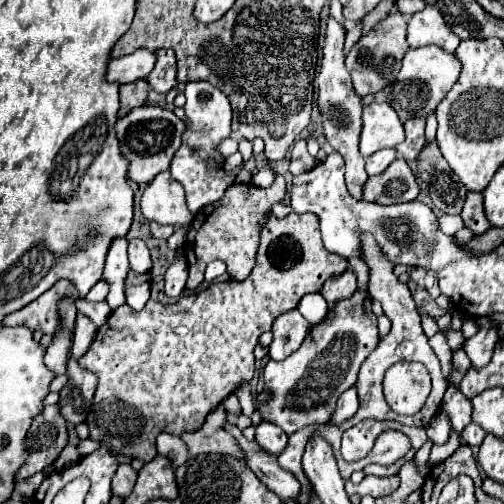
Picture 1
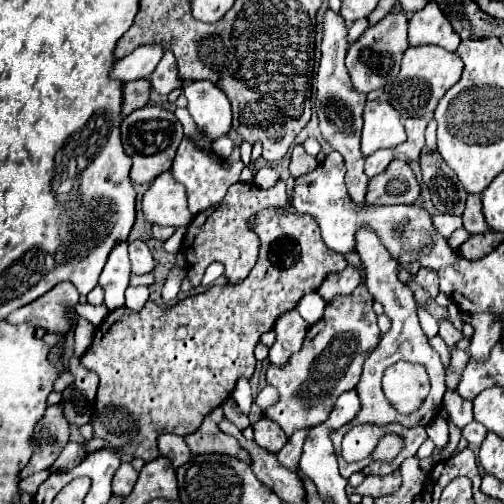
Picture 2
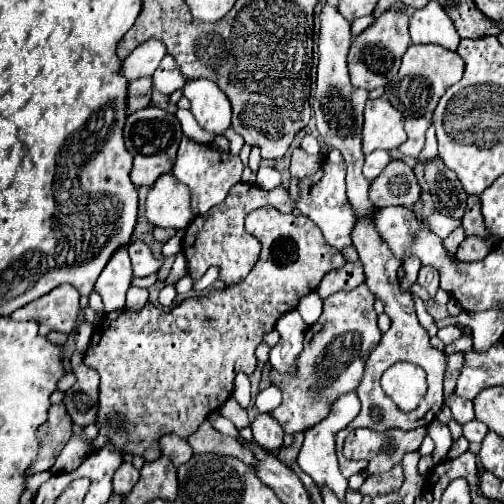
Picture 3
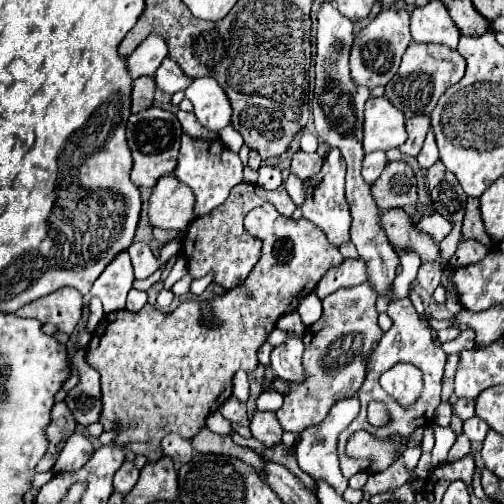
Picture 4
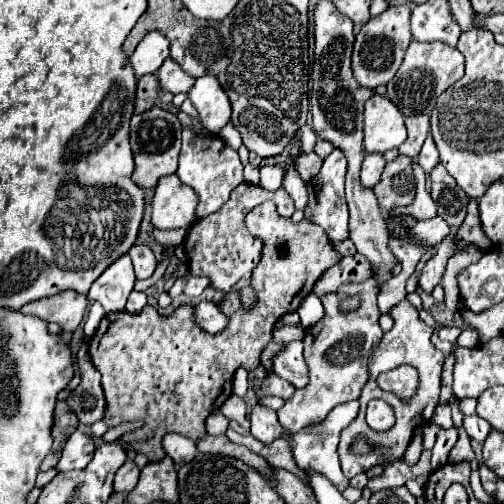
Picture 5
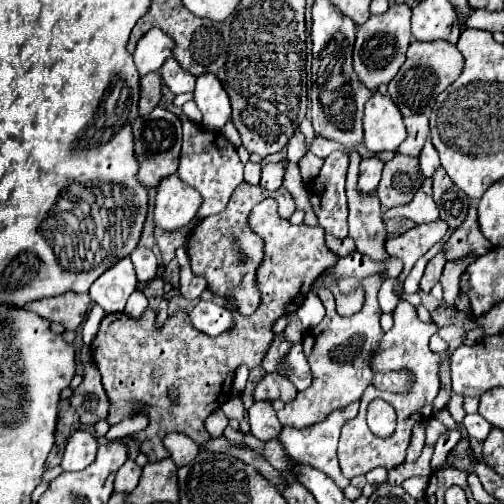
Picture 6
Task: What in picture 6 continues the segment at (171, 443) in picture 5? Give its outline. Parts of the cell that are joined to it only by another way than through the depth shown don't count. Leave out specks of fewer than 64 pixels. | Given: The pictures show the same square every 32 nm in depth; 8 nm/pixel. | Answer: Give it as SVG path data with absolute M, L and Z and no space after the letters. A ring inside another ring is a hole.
M178 432L168 434L168 436L164 438L164 444L166 444L166 448L170 450L172 460L174 460L176 466L186 466L186 464L192 462L192 460L198 456L198 452L200 452L200 446L198 446L192 438L188 438L188 436L184 436L184 434L178 434Z

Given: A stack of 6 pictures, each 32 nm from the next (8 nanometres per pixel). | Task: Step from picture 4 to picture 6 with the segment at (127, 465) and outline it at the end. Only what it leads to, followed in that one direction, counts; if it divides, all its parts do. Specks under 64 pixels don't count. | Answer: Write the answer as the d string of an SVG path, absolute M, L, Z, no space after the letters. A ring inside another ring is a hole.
M126 460L126 464L116 472L114 492L132 492L138 486L142 468L134 460Z

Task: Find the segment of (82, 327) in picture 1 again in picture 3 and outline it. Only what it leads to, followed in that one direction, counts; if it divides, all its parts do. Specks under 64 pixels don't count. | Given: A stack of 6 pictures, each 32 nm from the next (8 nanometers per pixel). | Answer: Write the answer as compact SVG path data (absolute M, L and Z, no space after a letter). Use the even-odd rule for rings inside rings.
M82 322L78 328L76 328L76 350L78 352L84 352L90 344L90 336L92 336L92 326L88 322Z

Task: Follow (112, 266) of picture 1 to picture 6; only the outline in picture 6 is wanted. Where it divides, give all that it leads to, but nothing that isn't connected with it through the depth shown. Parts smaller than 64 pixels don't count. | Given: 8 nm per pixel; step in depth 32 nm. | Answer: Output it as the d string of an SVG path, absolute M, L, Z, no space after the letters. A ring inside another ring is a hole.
M120 260L116 268L104 272L90 288L90 296L106 314L122 312L128 296L136 290L136 272L130 260Z

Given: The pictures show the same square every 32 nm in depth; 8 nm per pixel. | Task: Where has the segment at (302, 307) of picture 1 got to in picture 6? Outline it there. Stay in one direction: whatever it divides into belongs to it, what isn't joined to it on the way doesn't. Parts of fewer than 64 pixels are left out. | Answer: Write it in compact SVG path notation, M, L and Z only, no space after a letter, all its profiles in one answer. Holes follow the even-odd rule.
M310 292L306 296L306 300L300 304L300 308L296 310L296 316L300 318L300 322L306 330L312 330L314 326L318 326L322 322L324 314L326 314L324 304L320 302L320 298L314 292Z

